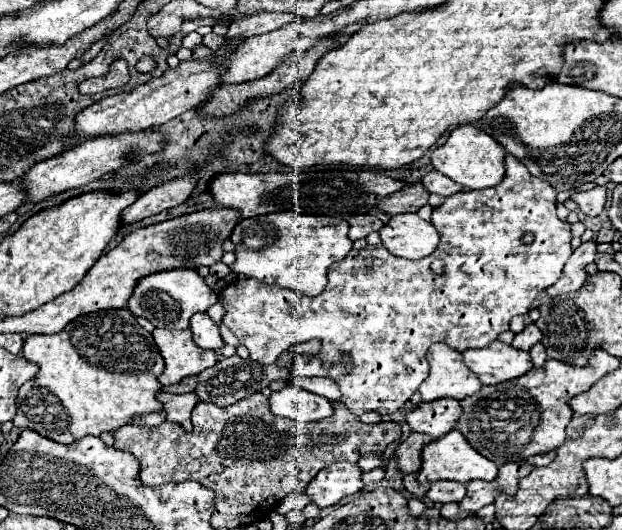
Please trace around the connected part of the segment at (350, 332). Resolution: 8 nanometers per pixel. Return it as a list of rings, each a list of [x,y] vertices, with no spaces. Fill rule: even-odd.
[[[506,155],[506,175],[496,187],[460,191],[446,197],[440,207],[434,207],[430,221],[440,233],[440,245],[436,247],[434,255],[442,257],[444,261],[442,275],[430,271],[434,255],[420,261],[408,261],[392,255],[384,247],[366,247],[360,251],[352,249],[342,261],[328,269],[328,285],[316,297],[298,295],[296,291],[278,285],[266,285],[254,277],[228,283],[220,291],[226,311],[222,323],[230,327],[238,341],[250,351],[250,359],[262,365],[276,363],[280,353],[292,343],[320,339],[320,357],[314,357],[308,363],[308,375],[332,377],[342,393],[340,401],[354,415],[368,409],[378,411],[380,415],[398,411],[426,379],[426,351],[432,343],[448,343],[448,347],[456,351],[486,347],[510,327],[510,319],[514,315],[524,315],[530,311],[540,291],[560,279],[562,267],[572,255],[570,223],[560,221],[556,215],[556,189],[550,183],[534,177],[512,155]],[[528,233],[534,237],[530,245],[522,241],[522,237]],[[342,351],[352,355],[354,369],[350,373],[344,373],[344,369],[338,365]],[[324,361],[332,363],[332,367],[324,367]]]

